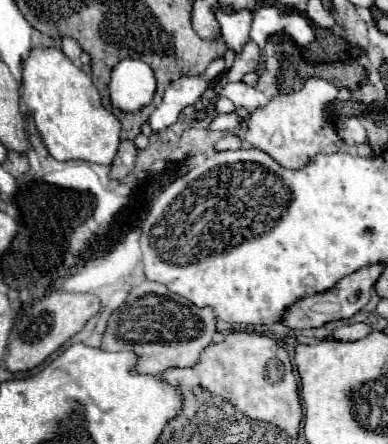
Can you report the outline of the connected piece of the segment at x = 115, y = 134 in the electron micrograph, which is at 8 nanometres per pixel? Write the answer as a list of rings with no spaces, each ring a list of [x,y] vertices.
[[[58,48],[32,50],[22,64],[22,100],[26,102],[28,112],[32,114],[48,152],[56,160],[86,160],[86,162],[104,164],[104,166],[112,164],[120,144],[120,120],[102,106],[102,96],[96,90],[90,74],[80,68],[80,62],[68,60],[64,52]]]

